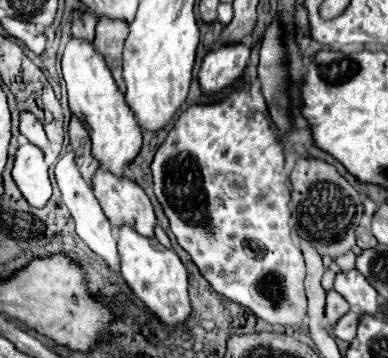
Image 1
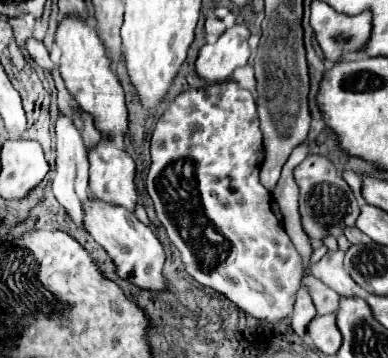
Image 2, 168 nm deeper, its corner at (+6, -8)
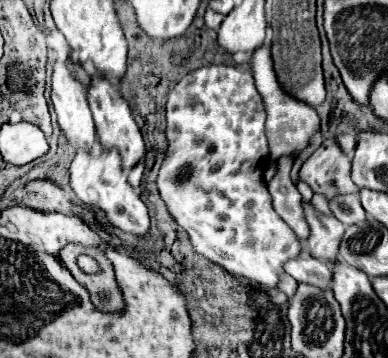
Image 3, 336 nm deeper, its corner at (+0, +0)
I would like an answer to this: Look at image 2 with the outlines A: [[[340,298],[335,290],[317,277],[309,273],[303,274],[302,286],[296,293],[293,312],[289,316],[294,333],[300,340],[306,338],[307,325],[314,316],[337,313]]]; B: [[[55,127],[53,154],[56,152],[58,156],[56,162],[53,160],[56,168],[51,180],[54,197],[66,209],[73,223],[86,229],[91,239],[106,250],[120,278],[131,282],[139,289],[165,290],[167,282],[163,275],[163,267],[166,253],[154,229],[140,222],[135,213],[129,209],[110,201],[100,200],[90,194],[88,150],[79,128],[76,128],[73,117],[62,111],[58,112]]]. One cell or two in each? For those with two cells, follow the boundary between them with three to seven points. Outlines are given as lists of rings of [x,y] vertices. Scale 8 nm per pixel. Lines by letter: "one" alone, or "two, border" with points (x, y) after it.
A: two, border (302, 286), (306, 288), (317, 314)
B: two, border (90, 194), (81, 203), (81, 222), (83, 226)

